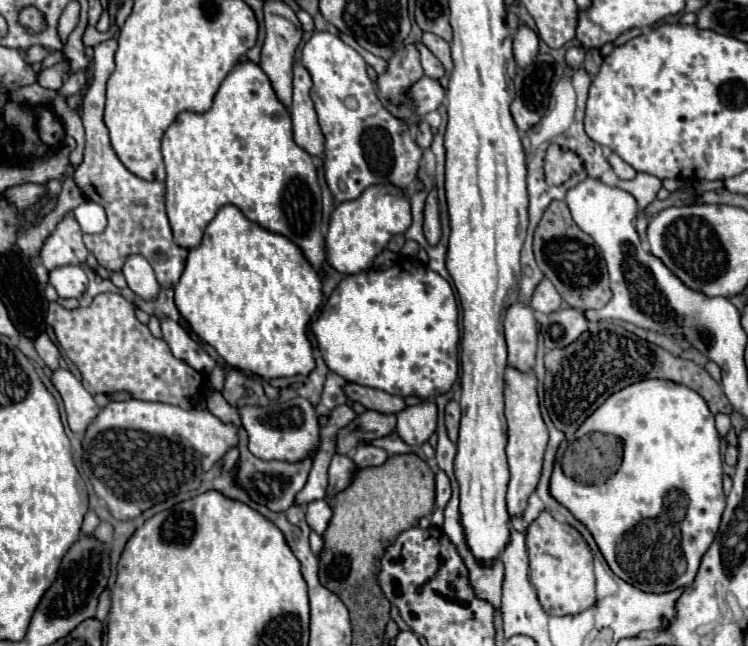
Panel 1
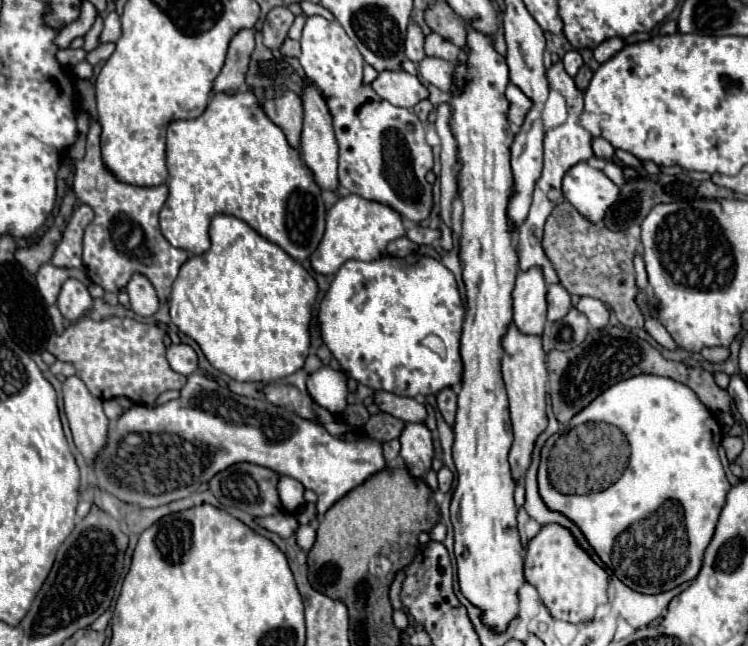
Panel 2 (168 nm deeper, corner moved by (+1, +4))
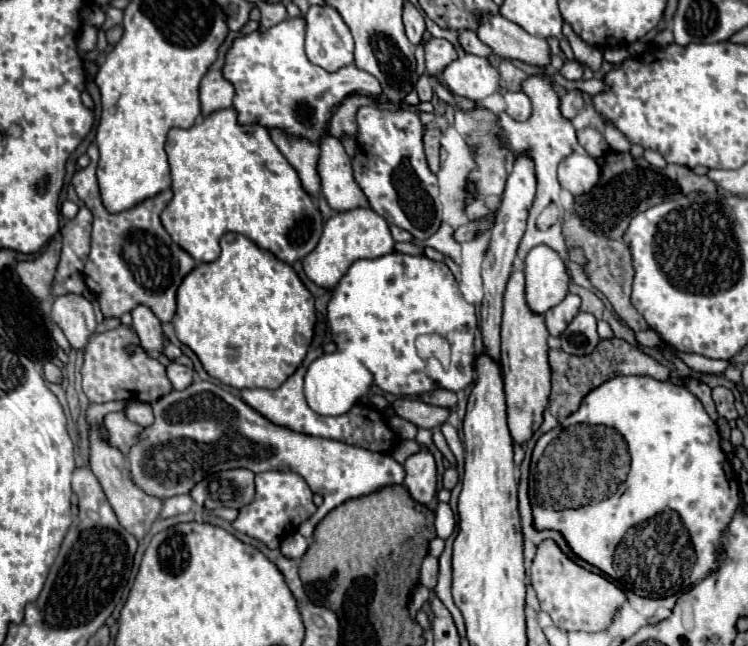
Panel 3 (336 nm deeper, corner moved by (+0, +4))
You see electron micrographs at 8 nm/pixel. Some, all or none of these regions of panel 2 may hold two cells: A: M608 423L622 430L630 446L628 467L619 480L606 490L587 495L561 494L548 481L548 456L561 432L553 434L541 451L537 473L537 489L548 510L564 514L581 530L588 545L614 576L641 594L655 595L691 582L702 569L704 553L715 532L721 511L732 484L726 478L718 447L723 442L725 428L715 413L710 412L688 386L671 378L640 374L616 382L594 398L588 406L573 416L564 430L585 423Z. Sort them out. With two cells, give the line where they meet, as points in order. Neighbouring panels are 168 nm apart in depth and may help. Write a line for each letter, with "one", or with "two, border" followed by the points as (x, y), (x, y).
A: one

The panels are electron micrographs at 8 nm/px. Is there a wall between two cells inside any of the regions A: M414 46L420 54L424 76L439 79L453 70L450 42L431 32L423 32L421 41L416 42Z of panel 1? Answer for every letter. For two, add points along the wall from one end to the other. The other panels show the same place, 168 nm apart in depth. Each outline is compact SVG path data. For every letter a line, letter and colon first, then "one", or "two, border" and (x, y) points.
A: two, border (422, 40), (422, 43), (447, 73)

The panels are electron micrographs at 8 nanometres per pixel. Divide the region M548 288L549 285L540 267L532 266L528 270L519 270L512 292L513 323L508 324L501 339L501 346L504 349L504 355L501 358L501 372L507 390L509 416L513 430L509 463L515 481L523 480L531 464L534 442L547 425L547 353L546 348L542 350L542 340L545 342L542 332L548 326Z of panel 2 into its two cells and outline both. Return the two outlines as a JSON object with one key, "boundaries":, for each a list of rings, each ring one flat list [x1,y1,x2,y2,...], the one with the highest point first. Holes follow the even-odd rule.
{"boundaries":[[[532,266,519,270,512,292,513,324,523,334,543,335,548,326,547,294,549,285,543,270]],[[508,324,504,336,501,339,501,346,504,349,504,355,501,358,501,372,503,374,503,382,507,390,507,398,509,400,509,416,513,430,513,443,509,451,509,463,511,474,515,481,524,478,528,467,531,464,532,449,539,434,546,428,547,414,546,406,548,398,547,393,547,353,546,348,542,350,542,340,545,338,541,335,523,334,515,324]]]}

